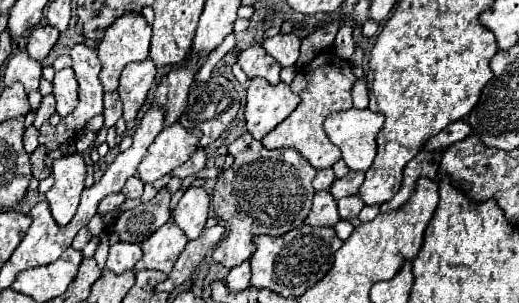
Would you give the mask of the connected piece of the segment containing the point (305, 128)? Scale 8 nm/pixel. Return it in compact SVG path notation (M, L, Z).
M333 51L319 53L311 63L307 63L297 77L291 83L291 89L301 97L301 103L297 109L281 121L265 139L261 139L263 147L267 149L285 149L293 147L297 149L317 171L329 169L333 163L341 159L341 151L329 141L329 137L323 131L323 121L327 115L343 111L353 107L351 103L351 85L357 81L353 75L349 63L339 63L337 55Z

